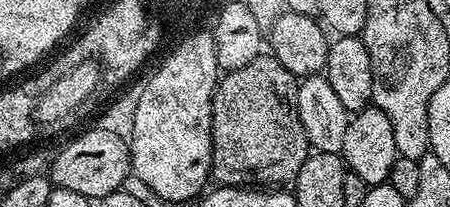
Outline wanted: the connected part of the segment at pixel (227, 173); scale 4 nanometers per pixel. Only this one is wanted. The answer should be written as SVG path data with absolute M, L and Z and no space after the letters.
M269 54L252 58L248 66L240 66L240 70L227 72L219 79L210 131L210 167L219 185L233 185L234 174L254 176L262 186L284 186L297 178L300 166L312 151L298 113L299 83L299 77L284 70L278 59Z

